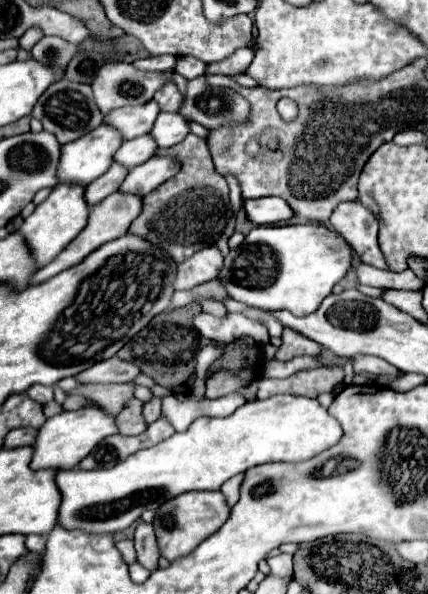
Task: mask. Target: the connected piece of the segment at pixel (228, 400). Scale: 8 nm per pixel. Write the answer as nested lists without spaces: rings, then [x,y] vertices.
[[[187,394],[185,400],[177,400],[175,396],[163,398],[163,412],[169,416],[169,422],[177,432],[185,432],[189,424],[201,416],[229,416],[235,412],[241,404],[245,404],[245,398],[239,394],[229,394],[223,398],[195,398],[193,394]]]

